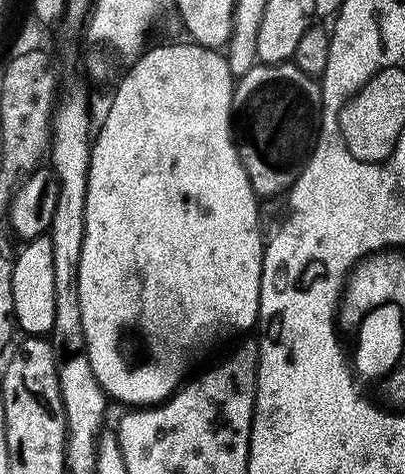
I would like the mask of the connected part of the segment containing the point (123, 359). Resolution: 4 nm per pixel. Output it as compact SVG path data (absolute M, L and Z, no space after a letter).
M183 42L176 46L144 49L130 63L131 71L120 80L111 98L111 107L103 118L103 127L100 130L98 127L91 144L89 188L85 196L85 240L81 244L79 265L81 328L85 328L85 344L89 364L93 364L93 376L97 376L108 399L115 401L116 398L127 408L158 406L183 385L194 354L201 353L218 338L254 331L259 321L265 238L259 235L260 203L249 184L249 176L241 164L233 137L231 101L235 95L235 82L226 57L218 49Z

